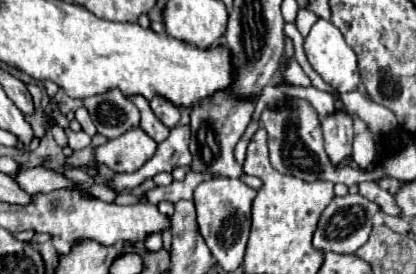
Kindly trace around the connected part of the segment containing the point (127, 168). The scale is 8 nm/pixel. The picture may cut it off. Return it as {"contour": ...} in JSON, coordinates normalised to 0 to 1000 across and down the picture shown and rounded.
{"contour":[[[315,471],[300,493],[267,507],[228,544],[233,595],[267,609],[276,631],[315,631],[368,573],[377,522],[344,478]]]}

